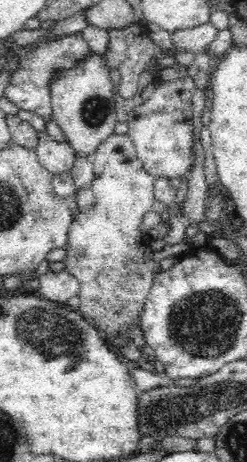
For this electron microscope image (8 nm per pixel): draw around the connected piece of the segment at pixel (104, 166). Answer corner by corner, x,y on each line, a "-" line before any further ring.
113,133
103,140
93,154
92,166
95,176
91,187
95,202
86,212
77,213
77,218
73,220
69,228
67,246
64,248
63,264
64,270
80,283
78,297
81,305
77,310
91,326
99,329
114,350
118,351
119,346
123,346
125,342
132,342
133,330
129,326
140,326
141,312
156,274
157,265
153,261
154,252
150,246
154,234
140,232
141,222
147,212
151,212
155,202
155,178
145,170
142,160
137,156
134,142
127,135

